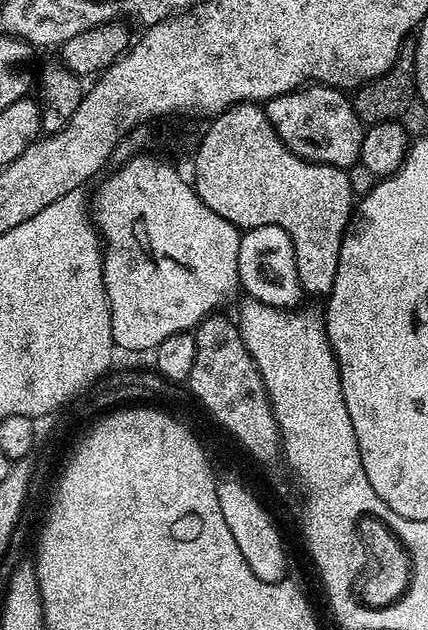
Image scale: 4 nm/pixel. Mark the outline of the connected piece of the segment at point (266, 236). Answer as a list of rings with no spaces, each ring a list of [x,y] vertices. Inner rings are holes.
[[[266,224],[263,227],[247,229],[241,234],[236,256],[236,270],[239,273],[241,290],[251,300],[266,303],[281,311],[297,308],[304,297],[294,259],[293,240],[282,227]]]

